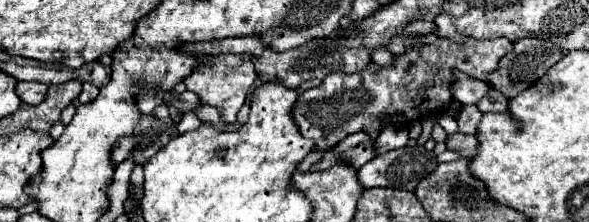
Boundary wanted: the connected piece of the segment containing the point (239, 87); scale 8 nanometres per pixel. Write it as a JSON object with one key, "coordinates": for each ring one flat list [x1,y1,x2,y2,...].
{"coordinates":[[226,54,224,62,206,62,206,66,198,66,192,70,188,78,184,78,184,84,188,90,196,92,202,100,202,104,210,104,220,108,220,116,224,122,236,122,236,114,246,102,248,90,252,88,256,80,256,70,254,70,254,58,252,54]]}

